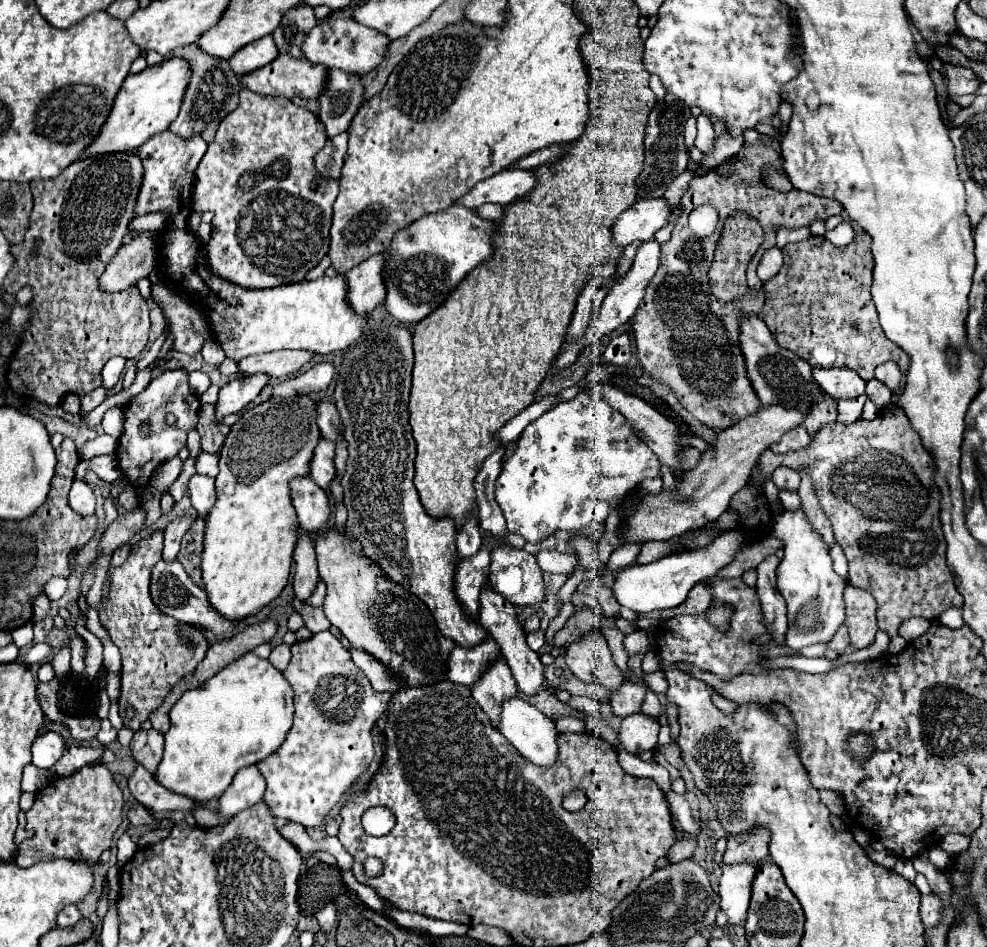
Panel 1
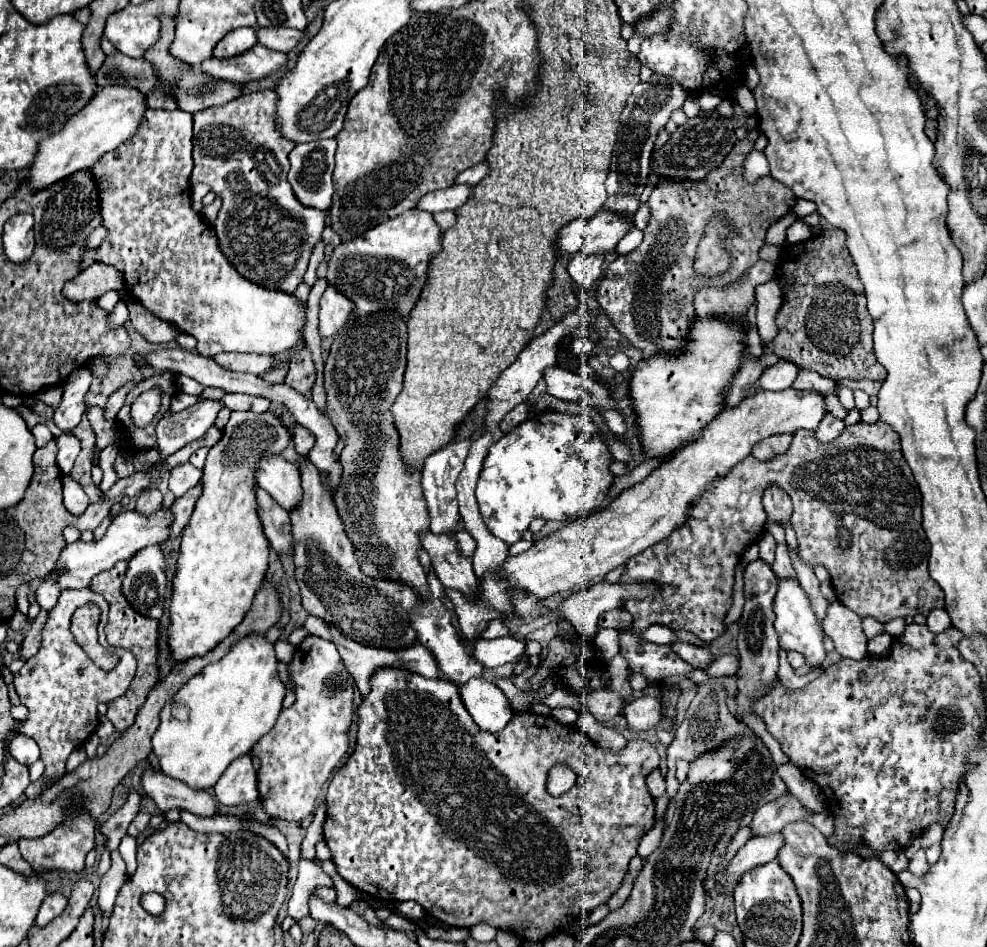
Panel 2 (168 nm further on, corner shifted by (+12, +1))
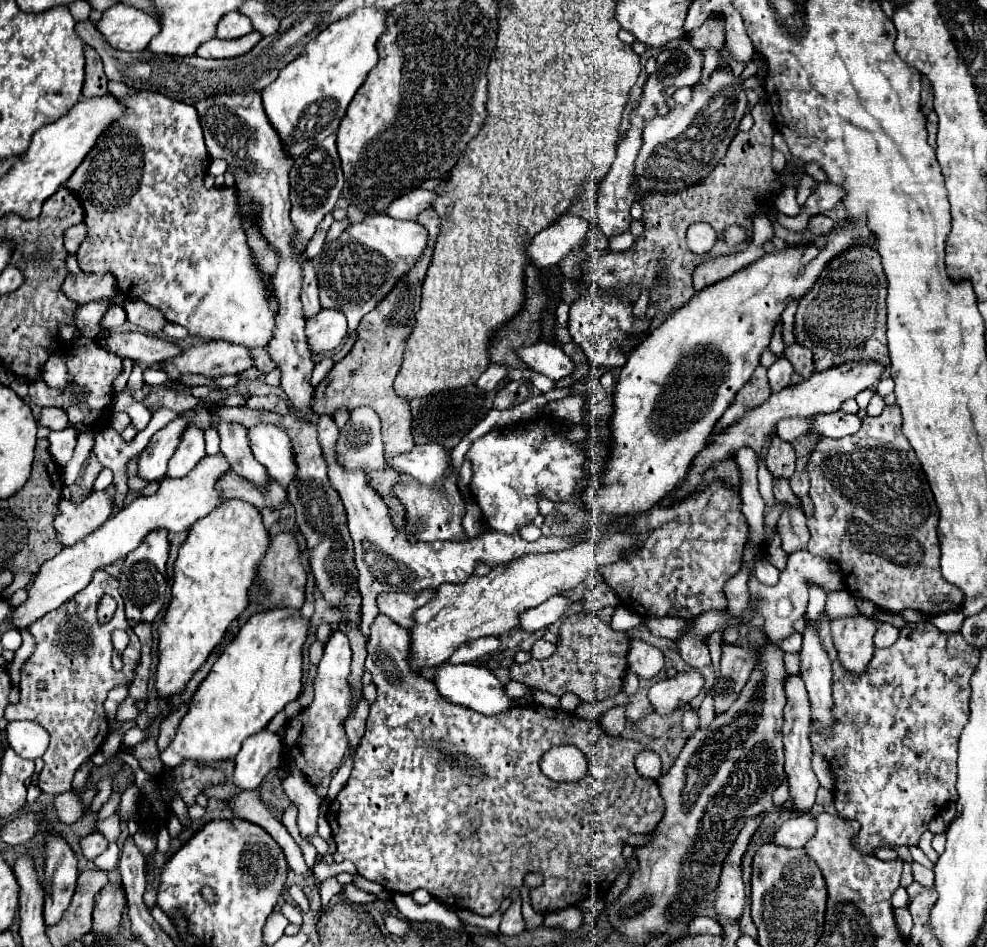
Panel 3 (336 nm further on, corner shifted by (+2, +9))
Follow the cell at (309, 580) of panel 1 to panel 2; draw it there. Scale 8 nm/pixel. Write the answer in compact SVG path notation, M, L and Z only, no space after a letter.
M256 485L256 501L258 501L258 517L264 527L264 535L270 541L276 553L288 553L292 549L292 531L288 511L284 511L274 499Z

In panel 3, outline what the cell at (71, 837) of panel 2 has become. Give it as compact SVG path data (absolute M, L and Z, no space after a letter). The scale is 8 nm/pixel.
M94 831L94 833L88 833L86 837L80 839L80 847L82 847L82 853L88 861L94 861L106 847L108 847L108 841L102 833Z

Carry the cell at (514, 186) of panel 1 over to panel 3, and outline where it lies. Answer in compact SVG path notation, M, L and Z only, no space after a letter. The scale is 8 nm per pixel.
M414 189L402 197L398 197L388 209L386 213L394 219L416 219L422 211L426 211L428 207L432 207L436 199L434 191L426 191L426 189Z

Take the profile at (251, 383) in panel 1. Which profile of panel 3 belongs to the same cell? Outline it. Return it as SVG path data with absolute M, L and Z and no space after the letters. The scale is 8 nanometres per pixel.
M196 409L178 413L178 417L174 421L170 421L166 427L162 427L150 439L150 443L140 453L140 459L138 459L138 477L146 479L146 481L156 481L166 475L170 455L174 455L174 451L178 449L178 443L184 435L186 427L190 427L190 423L194 423L194 417L196 417Z

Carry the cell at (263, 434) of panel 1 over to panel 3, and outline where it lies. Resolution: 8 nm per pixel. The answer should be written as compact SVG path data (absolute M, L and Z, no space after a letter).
M242 499L224 501L212 513L208 513L206 517L198 519L192 525L174 563L172 601L164 615L164 623L158 627L160 661L156 669L156 689L162 697L180 693L186 687L194 671L200 669L200 665L206 661L212 649L222 641L230 623L248 607L248 589L256 579L258 563L262 561L262 555L266 555L268 545L270 545L270 537L268 537L268 529L262 523L260 511Z

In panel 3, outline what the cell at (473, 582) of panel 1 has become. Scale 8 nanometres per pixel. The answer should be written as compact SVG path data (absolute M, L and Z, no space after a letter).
M420 591L420 593L380 593L378 595L378 609L380 613L394 619L394 623L410 629L410 615L418 611L418 607L424 607L430 599L434 599L436 591Z

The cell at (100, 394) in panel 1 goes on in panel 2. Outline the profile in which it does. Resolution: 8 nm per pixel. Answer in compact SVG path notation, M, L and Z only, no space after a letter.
M76 369L68 375L68 379L64 381L64 399L62 399L60 407L56 407L54 417L52 417L52 421L58 429L72 431L80 423L80 419L86 411L84 395L90 387L90 381L92 381L92 377L90 377L88 369Z

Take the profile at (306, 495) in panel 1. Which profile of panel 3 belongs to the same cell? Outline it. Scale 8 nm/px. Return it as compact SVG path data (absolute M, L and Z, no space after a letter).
M256 425L248 429L250 447L254 457L268 469L284 489L294 481L296 459L290 437L276 425Z

